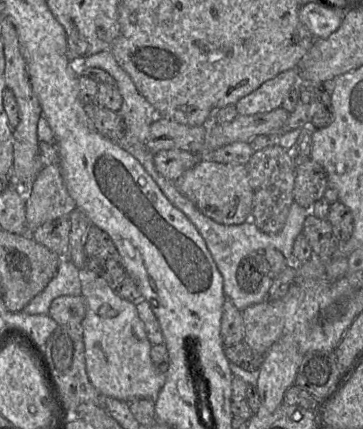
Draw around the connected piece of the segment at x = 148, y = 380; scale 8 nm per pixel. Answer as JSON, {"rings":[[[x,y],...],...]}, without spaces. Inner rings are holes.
{"rings":[[[84,273],[81,295],[86,301],[86,314],[81,323],[85,363],[92,385],[101,396],[126,402],[139,398],[155,401],[165,384],[166,374],[159,371],[151,360],[152,344],[139,318],[136,303],[120,297],[95,274]]]}

